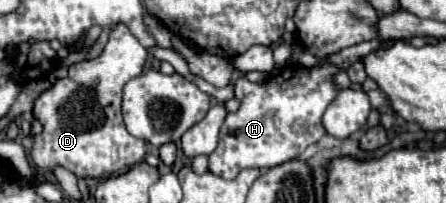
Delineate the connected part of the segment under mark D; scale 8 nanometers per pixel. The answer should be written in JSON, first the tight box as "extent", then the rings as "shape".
{"extent":[30,22,148,178],"shape":[[[120,22],[112,28],[108,44],[96,60],[90,60],[90,62],[82,60],[78,64],[72,64],[68,68],[66,78],[58,80],[52,88],[42,92],[34,104],[34,118],[44,124],[44,132],[34,138],[34,146],[30,152],[34,164],[42,170],[52,170],[54,166],[60,164],[60,166],[72,170],[78,178],[102,178],[102,176],[126,172],[134,164],[142,162],[148,152],[148,144],[140,138],[134,138],[126,130],[120,106],[122,106],[124,84],[142,74],[146,58],[148,58],[146,48],[140,46],[140,42],[132,36],[128,26]]]}

